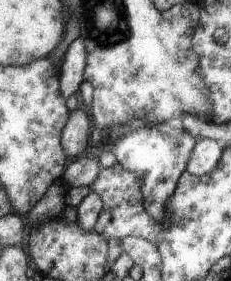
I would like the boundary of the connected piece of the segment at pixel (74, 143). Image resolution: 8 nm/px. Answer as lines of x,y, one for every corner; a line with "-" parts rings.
82,110
71,112
71,117
62,131
62,147
66,156
73,162
87,151
89,135
91,135
91,119

